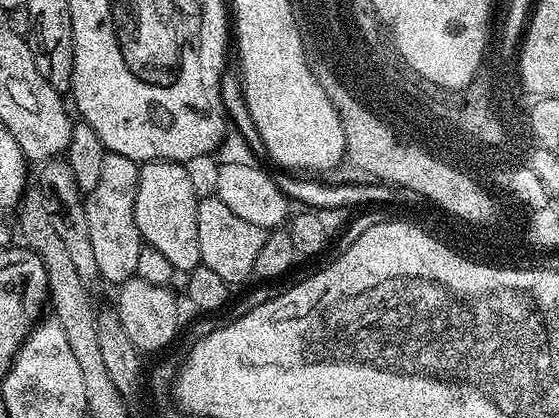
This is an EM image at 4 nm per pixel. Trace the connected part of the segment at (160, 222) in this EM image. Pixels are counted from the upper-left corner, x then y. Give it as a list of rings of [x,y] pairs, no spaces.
[[[150,160],[140,164],[138,194],[134,198],[134,222],[140,239],[174,266],[177,273],[187,274],[201,267],[198,250],[198,191],[183,163],[175,160]]]

